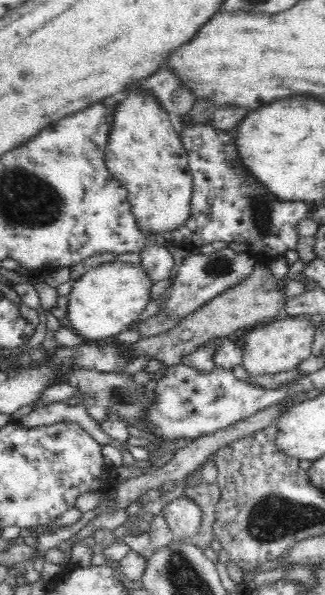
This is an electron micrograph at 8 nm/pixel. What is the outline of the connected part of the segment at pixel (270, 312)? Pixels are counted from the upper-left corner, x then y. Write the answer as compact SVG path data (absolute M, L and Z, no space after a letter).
M256 263L252 274L240 284L217 294L212 300L205 302L204 306L180 319L170 330L156 336L141 337L133 344L125 345L126 353L132 358L147 356L157 359L168 367L180 364L184 355L215 338L226 337L239 328L264 325L274 318L282 318L285 316L286 299L285 289L280 291L278 280L272 276L267 266Z

